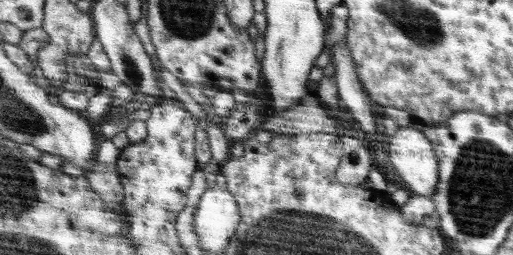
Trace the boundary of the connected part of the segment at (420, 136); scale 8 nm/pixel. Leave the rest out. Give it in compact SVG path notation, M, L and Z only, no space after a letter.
M414 127L399 128L394 135L389 136L387 149L390 150L390 162L398 171L409 193L424 197L437 193L437 185L440 181L440 157L434 151L433 143L430 143L424 133L420 133Z

